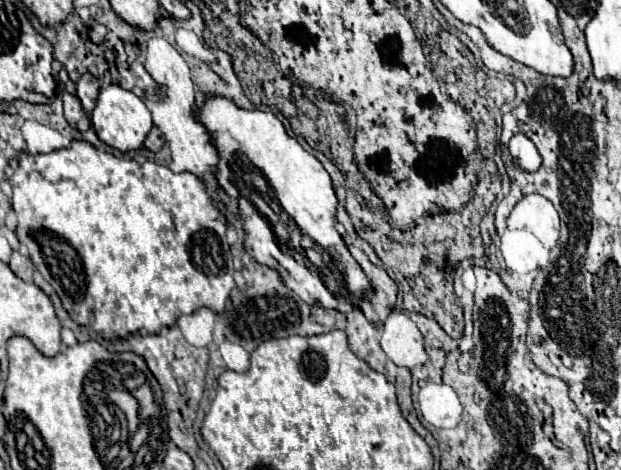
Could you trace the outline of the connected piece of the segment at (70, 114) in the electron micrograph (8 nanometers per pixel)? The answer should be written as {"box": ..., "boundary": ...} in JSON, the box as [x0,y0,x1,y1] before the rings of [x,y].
{"box":[64,93,90,131],"boundary":[[[64,93],[64,117],[78,131],[86,131],[90,127],[90,121],[88,121],[88,117],[86,117],[76,95]]]}

